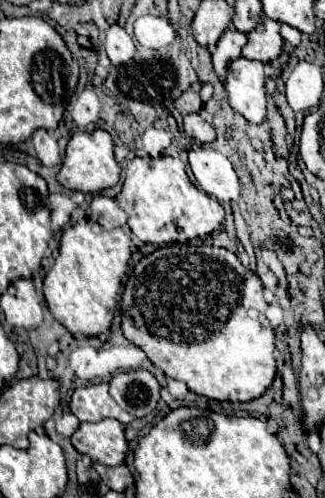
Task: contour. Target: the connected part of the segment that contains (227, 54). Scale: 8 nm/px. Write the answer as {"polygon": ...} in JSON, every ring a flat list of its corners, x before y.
{"polygon":[[229,28,223,32,223,36,219,38,219,42,215,44,215,48,211,50,213,56,213,68,217,72,217,76,221,80,225,80,227,74,227,66,241,56,241,48,247,40,245,32,237,32,237,28]]}

